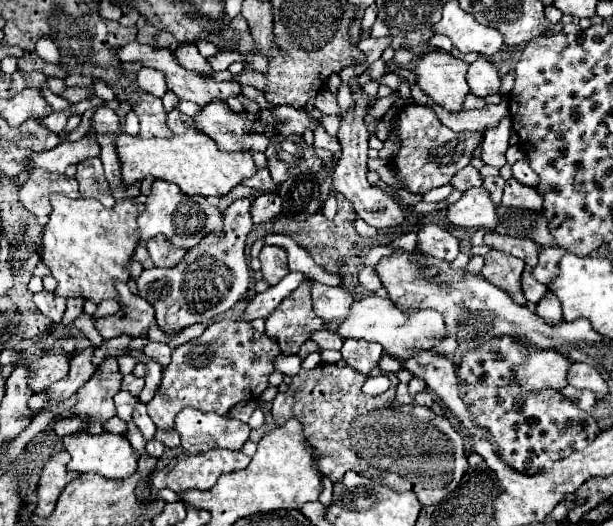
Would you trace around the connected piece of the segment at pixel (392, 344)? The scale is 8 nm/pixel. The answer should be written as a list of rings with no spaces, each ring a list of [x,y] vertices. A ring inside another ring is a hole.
[[[370,295],[362,301],[352,303],[350,315],[338,325],[336,333],[342,335],[342,339],[366,339],[380,343],[384,347],[384,353],[396,359],[404,359],[412,355],[412,351],[428,351],[434,345],[434,341],[446,337],[444,319],[436,311],[426,309],[426,311],[404,313],[390,299],[378,295]]]

